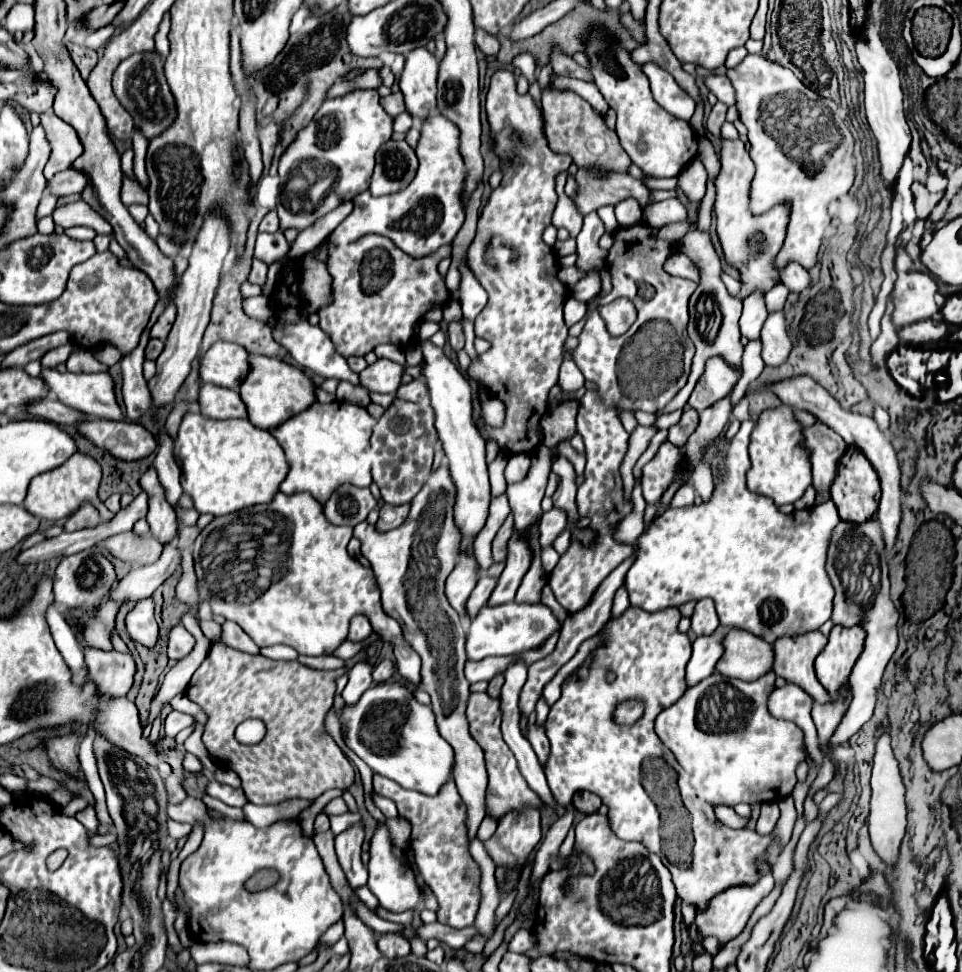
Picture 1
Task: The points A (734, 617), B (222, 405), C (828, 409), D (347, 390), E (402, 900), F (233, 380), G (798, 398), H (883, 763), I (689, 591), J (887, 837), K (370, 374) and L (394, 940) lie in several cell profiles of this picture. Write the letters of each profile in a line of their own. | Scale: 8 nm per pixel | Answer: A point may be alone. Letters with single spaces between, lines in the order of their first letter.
A I
B
C G
D
E
F
H J
K
L

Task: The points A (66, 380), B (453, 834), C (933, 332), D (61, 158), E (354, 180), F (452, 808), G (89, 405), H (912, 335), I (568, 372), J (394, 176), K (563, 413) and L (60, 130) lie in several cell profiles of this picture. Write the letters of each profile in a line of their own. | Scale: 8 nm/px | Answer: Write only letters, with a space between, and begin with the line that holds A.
A G
B F
C H
D L
E
I
J
K

